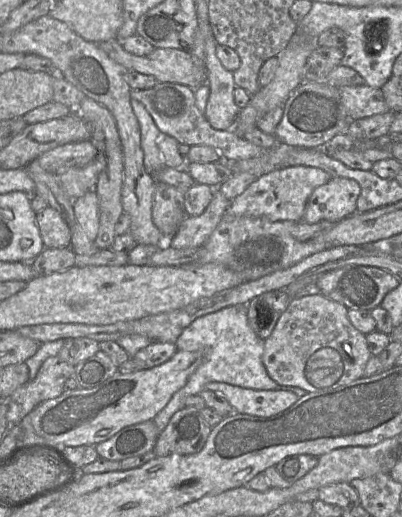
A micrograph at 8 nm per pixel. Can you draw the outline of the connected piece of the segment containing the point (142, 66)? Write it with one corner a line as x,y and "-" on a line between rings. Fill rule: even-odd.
119,39
98,46
127,70
152,75
158,82
178,83
192,89
206,83
206,67
199,67
189,50
155,48
147,55
138,56
127,52

